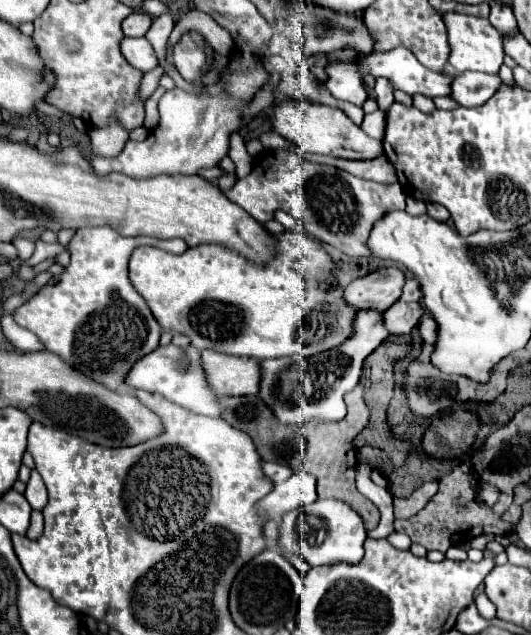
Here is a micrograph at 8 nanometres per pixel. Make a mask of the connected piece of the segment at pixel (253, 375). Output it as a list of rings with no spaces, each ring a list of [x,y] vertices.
[[[203,349],[201,361],[203,361],[207,383],[219,397],[223,397],[223,395],[231,395],[231,397],[233,395],[255,395],[259,391],[259,361],[257,359],[231,357],[225,353],[211,351],[211,349]]]

